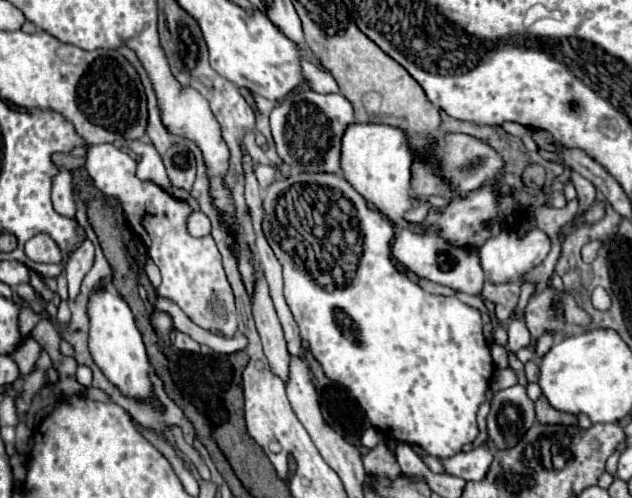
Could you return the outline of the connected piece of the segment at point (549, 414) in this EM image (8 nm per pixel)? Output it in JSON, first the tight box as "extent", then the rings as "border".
{"extent":[536,397,578,427],"border":[[[540,397],[536,401],[536,417],[544,425],[574,425],[574,427],[578,427],[576,417],[570,417],[568,413],[558,413],[556,409],[550,409],[546,397]]]}

